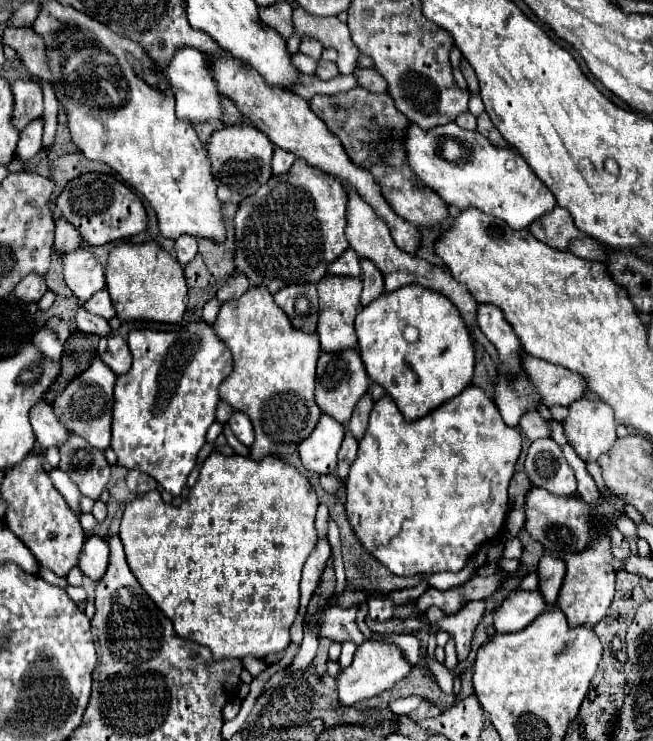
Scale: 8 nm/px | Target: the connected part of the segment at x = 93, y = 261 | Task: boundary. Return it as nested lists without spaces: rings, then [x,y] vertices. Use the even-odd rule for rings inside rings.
[[[78,248],[62,256],[66,286],[80,302],[86,302],[94,292],[106,288],[104,268],[100,260],[86,248]]]

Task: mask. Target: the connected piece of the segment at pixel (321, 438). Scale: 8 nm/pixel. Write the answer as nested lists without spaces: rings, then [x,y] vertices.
[[[322,414],[310,438],[298,446],[298,454],[308,472],[332,474],[336,470],[336,458],[344,440],[344,430],[346,428],[338,420]]]

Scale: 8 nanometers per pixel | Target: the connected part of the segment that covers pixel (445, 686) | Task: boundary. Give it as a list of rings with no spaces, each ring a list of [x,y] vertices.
[[[426,653],[426,658],[428,661],[428,666],[441,690],[450,694],[453,691],[454,680],[452,674],[450,674],[449,670],[441,663],[432,660],[428,653]]]

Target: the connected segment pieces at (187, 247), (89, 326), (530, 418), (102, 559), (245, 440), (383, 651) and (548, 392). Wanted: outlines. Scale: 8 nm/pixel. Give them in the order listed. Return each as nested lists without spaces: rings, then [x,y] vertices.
[[[182,236],[182,238],[178,238],[174,254],[176,254],[176,258],[178,258],[178,262],[182,266],[190,264],[194,260],[194,256],[198,254],[198,238],[194,238],[194,236]]]
[[[80,308],[80,310],[76,312],[76,326],[78,326],[80,332],[96,334],[96,336],[104,336],[104,338],[108,338],[110,332],[112,332],[110,324],[108,324],[104,318],[94,316],[94,314],[86,312],[84,308]]]
[[[528,412],[526,416],[522,416],[520,430],[528,436],[528,440],[538,440],[538,438],[548,438],[550,436],[548,420],[544,420],[538,412]]]
[[[90,534],[80,552],[78,568],[84,572],[84,576],[100,580],[108,568],[108,542],[96,534]]]
[[[234,412],[230,418],[230,430],[234,432],[234,436],[244,444],[244,446],[252,446],[254,442],[254,430],[252,430],[252,422],[246,414],[242,412]]]
[[[366,638],[358,646],[352,664],[346,670],[342,670],[340,676],[338,676],[340,702],[344,706],[352,706],[354,702],[372,698],[372,696],[392,688],[396,682],[400,682],[404,676],[408,676],[410,670],[412,670],[412,664],[404,658],[404,654],[400,652],[400,648],[396,644],[382,642],[382,640],[376,640],[376,638]]]
[[[530,354],[522,356],[522,366],[530,378],[530,382],[542,394],[542,400],[552,406],[570,406],[572,402],[580,400],[588,392],[588,382],[584,376],[566,370],[564,366],[550,364],[546,360],[534,358]]]

